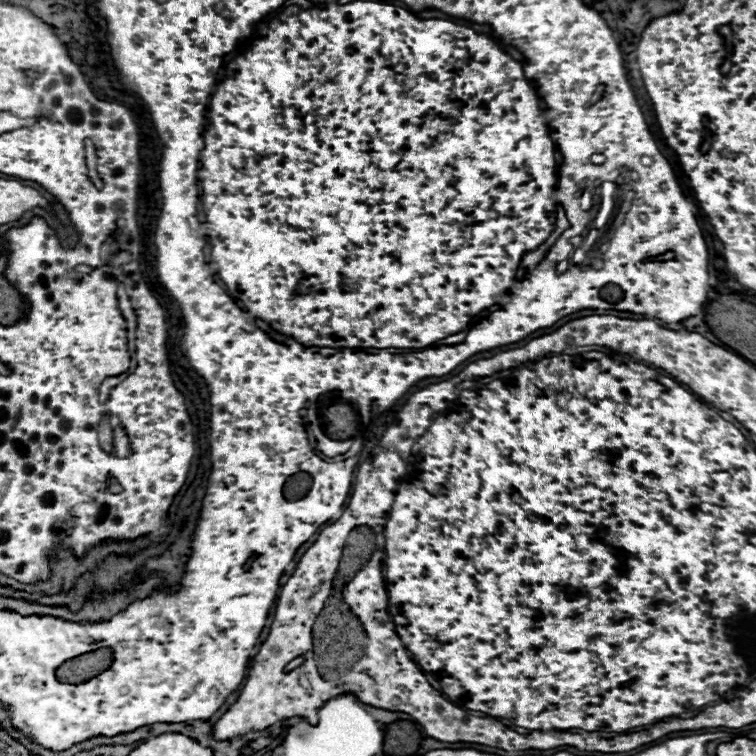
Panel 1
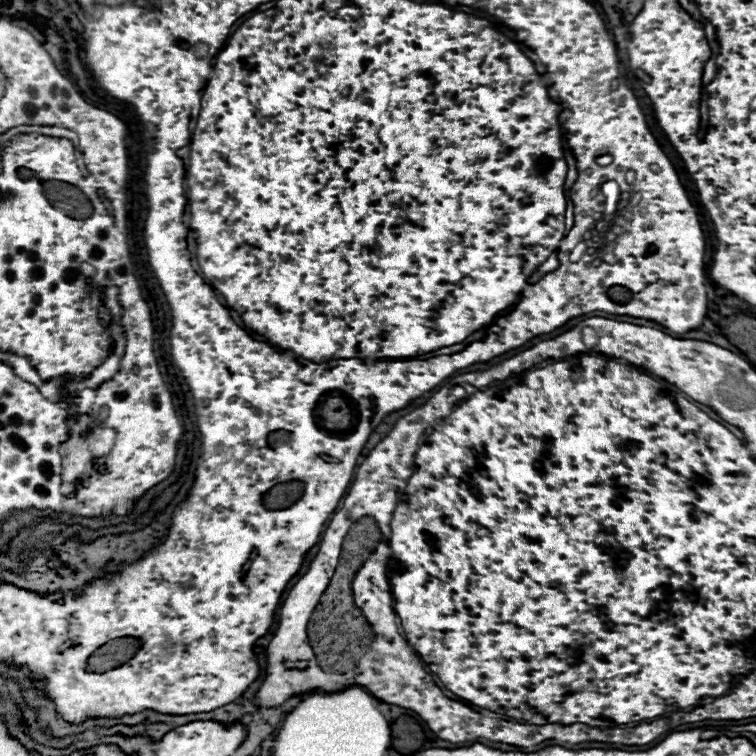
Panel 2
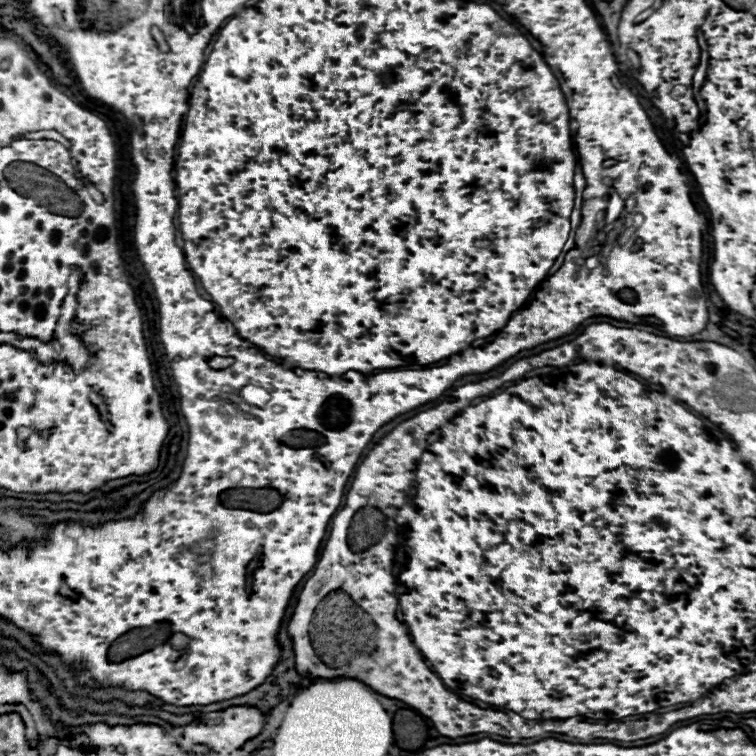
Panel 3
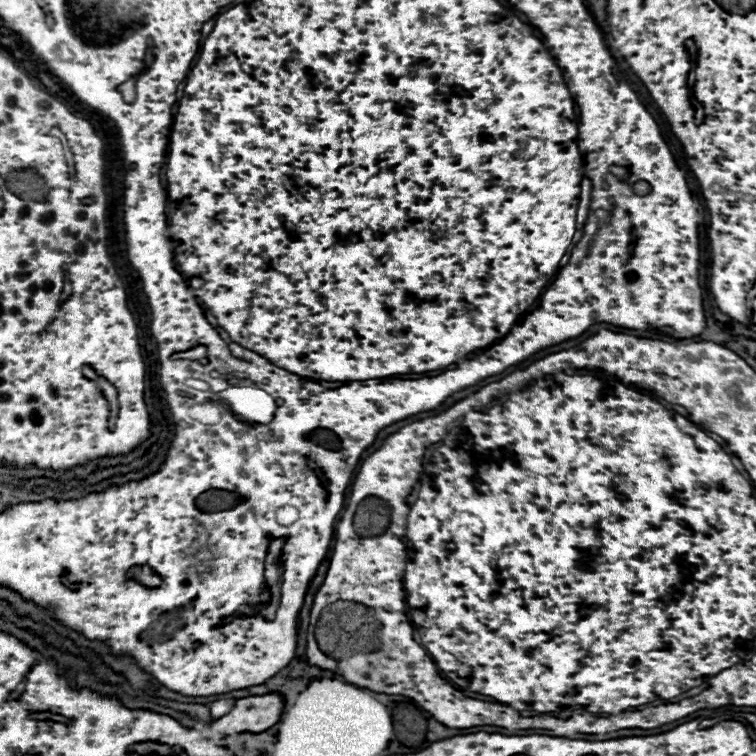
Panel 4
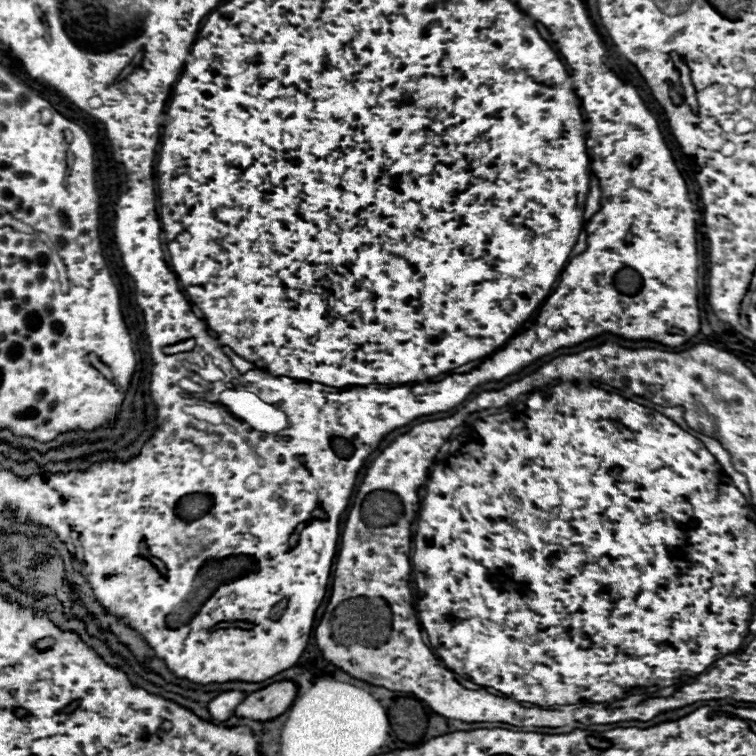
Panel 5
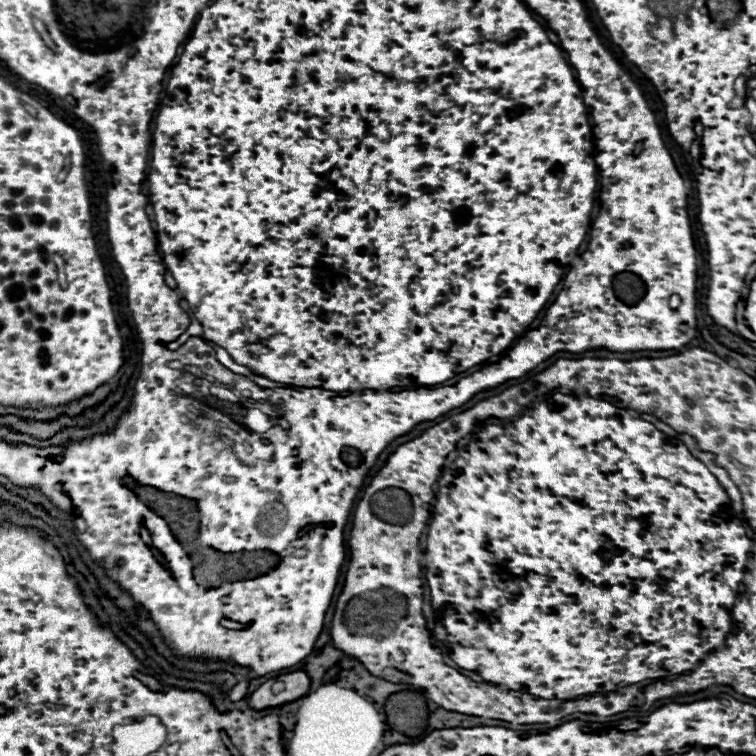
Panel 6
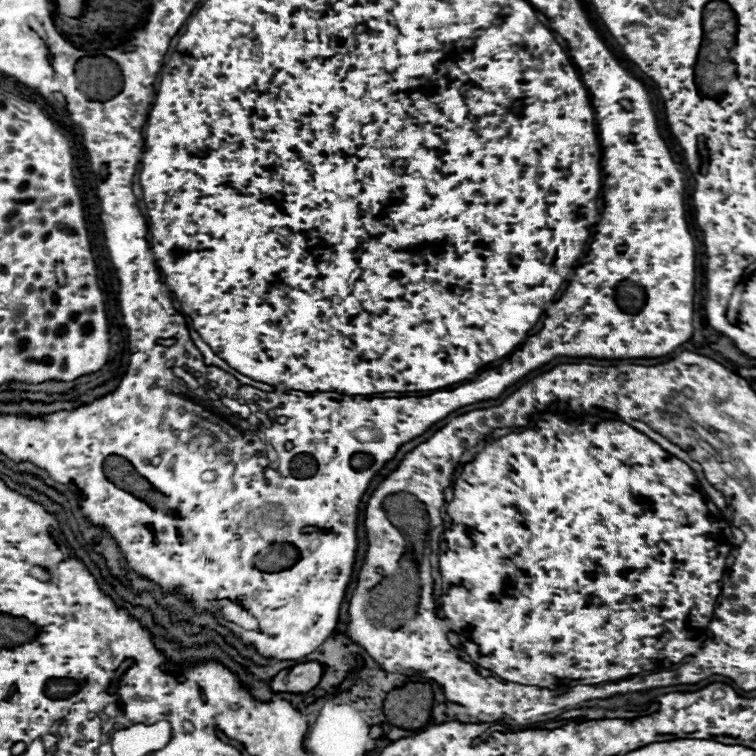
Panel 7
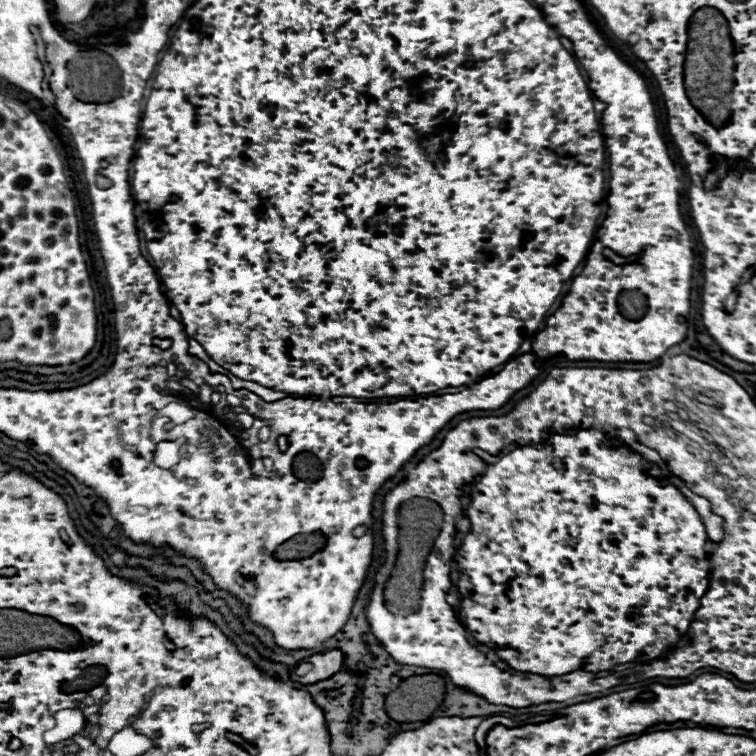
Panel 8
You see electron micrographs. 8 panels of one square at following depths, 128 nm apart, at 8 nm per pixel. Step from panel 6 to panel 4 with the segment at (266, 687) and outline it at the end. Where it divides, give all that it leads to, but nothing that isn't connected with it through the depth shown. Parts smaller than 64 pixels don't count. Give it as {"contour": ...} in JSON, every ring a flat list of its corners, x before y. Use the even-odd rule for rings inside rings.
{"contour":[[278,692,248,696,236,700,236,706,222,716,220,720,212,720,210,728,218,736,238,734,238,732,264,732,274,726,284,712,284,698]]}

